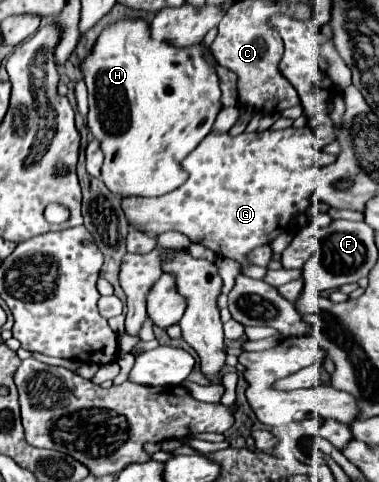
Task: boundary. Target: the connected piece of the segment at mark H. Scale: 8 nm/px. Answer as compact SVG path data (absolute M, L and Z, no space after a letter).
M127 18L113 22L97 38L91 56L83 62L83 76L89 88L87 126L105 154L101 178L113 194L121 198L163 196L189 178L181 162L211 132L211 126L221 110L217 76L213 74L213 64L203 56L207 50L209 48L205 44L189 50L177 50L173 46L165 46L163 42L153 42L145 20Z

